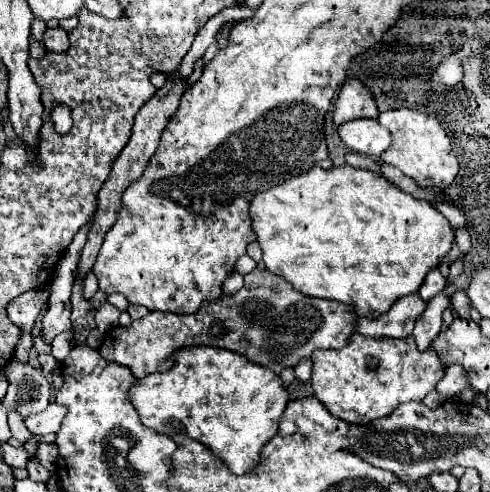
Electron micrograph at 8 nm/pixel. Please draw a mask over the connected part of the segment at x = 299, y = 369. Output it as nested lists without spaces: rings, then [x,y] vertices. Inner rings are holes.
[[[304,359],[304,361],[300,361],[300,363],[294,367],[294,371],[296,371],[296,377],[298,377],[298,379],[308,381],[310,375],[312,375],[312,359]]]

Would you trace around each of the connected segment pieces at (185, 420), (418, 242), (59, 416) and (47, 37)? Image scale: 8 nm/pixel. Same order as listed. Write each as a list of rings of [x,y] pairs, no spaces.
[[[218,347],[180,349],[170,371],[140,379],[130,395],[144,425],[170,435],[178,445],[182,437],[204,443],[236,475],[260,465],[262,449],[278,435],[278,421],[290,401],[290,391],[274,371]]]
[[[316,165],[278,187],[254,195],[252,223],[268,271],[282,275],[296,291],[308,297],[352,305],[358,317],[368,319],[378,319],[400,297],[416,293],[428,271],[440,265],[454,241],[450,221],[430,201],[404,193],[374,171],[354,169],[350,165],[330,169]]]
[[[52,401],[40,415],[30,415],[24,423],[30,433],[36,431],[38,435],[48,435],[60,429],[60,423],[66,417],[66,413],[68,413],[68,407],[62,407]]]
[[[56,27],[56,29],[48,29],[48,31],[44,33],[44,45],[46,45],[46,49],[52,51],[52,53],[68,51],[68,47],[70,47],[68,33],[66,33],[64,29],[60,29],[60,27]]]

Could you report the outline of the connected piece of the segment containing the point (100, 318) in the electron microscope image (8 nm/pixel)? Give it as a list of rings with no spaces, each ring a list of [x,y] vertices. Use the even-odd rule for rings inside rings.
[[[104,303],[98,311],[96,311],[96,327],[100,331],[108,331],[112,329],[114,325],[118,325],[118,319],[120,319],[122,311],[110,303]]]

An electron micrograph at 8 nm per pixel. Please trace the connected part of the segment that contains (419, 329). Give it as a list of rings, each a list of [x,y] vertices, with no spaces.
[[[438,293],[426,303],[424,313],[416,319],[416,327],[412,331],[416,345],[420,351],[426,351],[430,343],[438,337],[442,327],[442,313],[446,309],[452,309],[452,299],[446,293]]]

